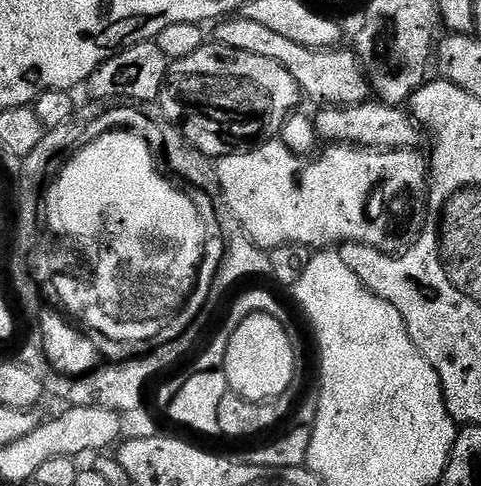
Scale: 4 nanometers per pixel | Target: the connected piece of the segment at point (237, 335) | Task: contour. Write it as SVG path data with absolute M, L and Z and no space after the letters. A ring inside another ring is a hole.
M250 315L237 325L237 329L231 332L229 349L225 353L225 365L223 372L227 375L227 386L234 394L249 401L265 401L276 399L288 394L292 389L291 382L295 379L295 351L296 344L291 341L291 332L283 328L283 323L268 315Z

